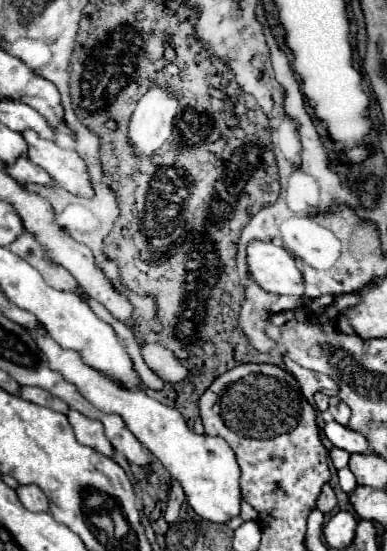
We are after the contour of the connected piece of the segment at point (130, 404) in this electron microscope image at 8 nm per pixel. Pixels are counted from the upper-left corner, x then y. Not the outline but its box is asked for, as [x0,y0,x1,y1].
[29,324,241,524]

